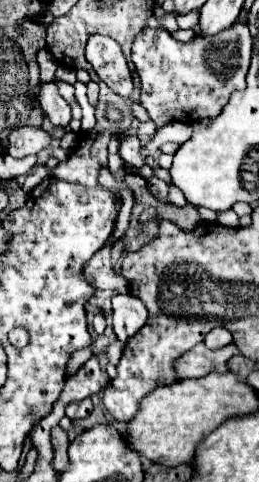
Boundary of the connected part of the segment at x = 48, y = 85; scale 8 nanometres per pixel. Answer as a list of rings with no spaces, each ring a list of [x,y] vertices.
[[[40,81],[40,93],[38,93],[38,101],[42,111],[46,113],[46,117],[58,125],[58,127],[66,127],[70,123],[70,105],[62,99],[62,95],[58,93],[58,85],[56,81]]]

